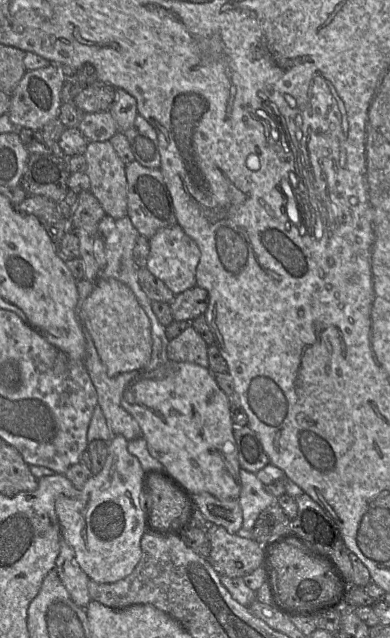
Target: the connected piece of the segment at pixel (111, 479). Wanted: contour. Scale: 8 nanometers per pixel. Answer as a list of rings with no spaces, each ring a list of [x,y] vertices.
[[[113,435],[102,470],[90,476],[77,497],[59,496],[55,501],[61,538],[73,549],[77,565],[99,584],[126,578],[141,559],[141,538],[146,532],[141,507],[145,471],[128,452],[128,442],[123,435]]]

